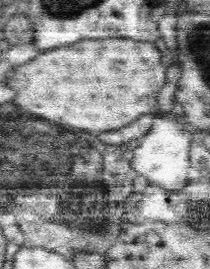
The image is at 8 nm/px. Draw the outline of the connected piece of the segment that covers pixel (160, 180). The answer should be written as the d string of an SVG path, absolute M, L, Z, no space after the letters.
M158 115L150 130L140 138L140 144L133 150L130 166L137 175L145 177L151 186L159 186L171 191L185 189L190 182L188 169L191 166L189 161L191 142L192 136L188 136L171 115Z

